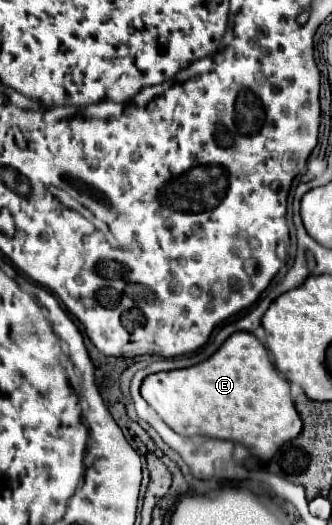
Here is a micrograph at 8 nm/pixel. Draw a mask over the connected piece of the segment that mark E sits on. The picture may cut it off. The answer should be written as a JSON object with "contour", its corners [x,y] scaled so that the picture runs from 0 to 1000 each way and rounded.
{"contour":[[[741,630],[693,638],[633,684],[596,695],[440,718],[422,745],[440,768],[530,825],[729,844],[783,874],[813,874],[837,851],[910,817],[873,756],[873,730],[831,707],[801,661]]]}

